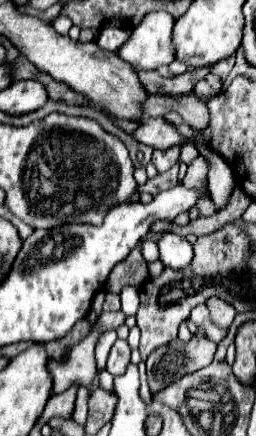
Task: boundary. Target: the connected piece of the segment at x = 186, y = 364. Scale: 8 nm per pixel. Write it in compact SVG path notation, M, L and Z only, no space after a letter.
M172 340L166 346L160 346L146 358L146 372L150 392L156 394L164 390L168 384L180 380L182 376L196 372L212 362L216 344L210 340L196 340L180 342Z

